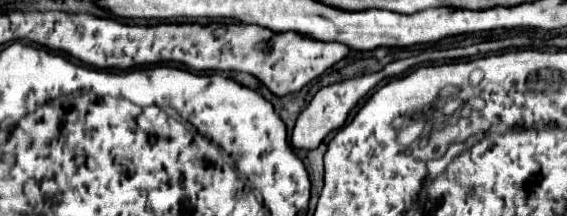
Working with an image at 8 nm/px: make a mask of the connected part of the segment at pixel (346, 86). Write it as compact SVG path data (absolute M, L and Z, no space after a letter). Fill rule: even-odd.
M417 56L389 63L383 71L379 73L373 73L373 75L361 75L361 77L355 77L355 79L347 79L347 81L341 81L341 83L335 83L335 85L329 85L329 87L323 87L317 91L317 95L311 99L311 103L307 105L305 111L301 111L301 115L297 117L297 123L295 123L295 129L293 129L293 135L291 135L291 143L295 149L305 149L305 151L313 151L317 149L323 139L331 133L331 131L337 131L345 125L347 121L347 115L351 113L351 109L375 87L379 85L383 79L387 77L395 77L395 75L401 75L408 69L418 64Z

